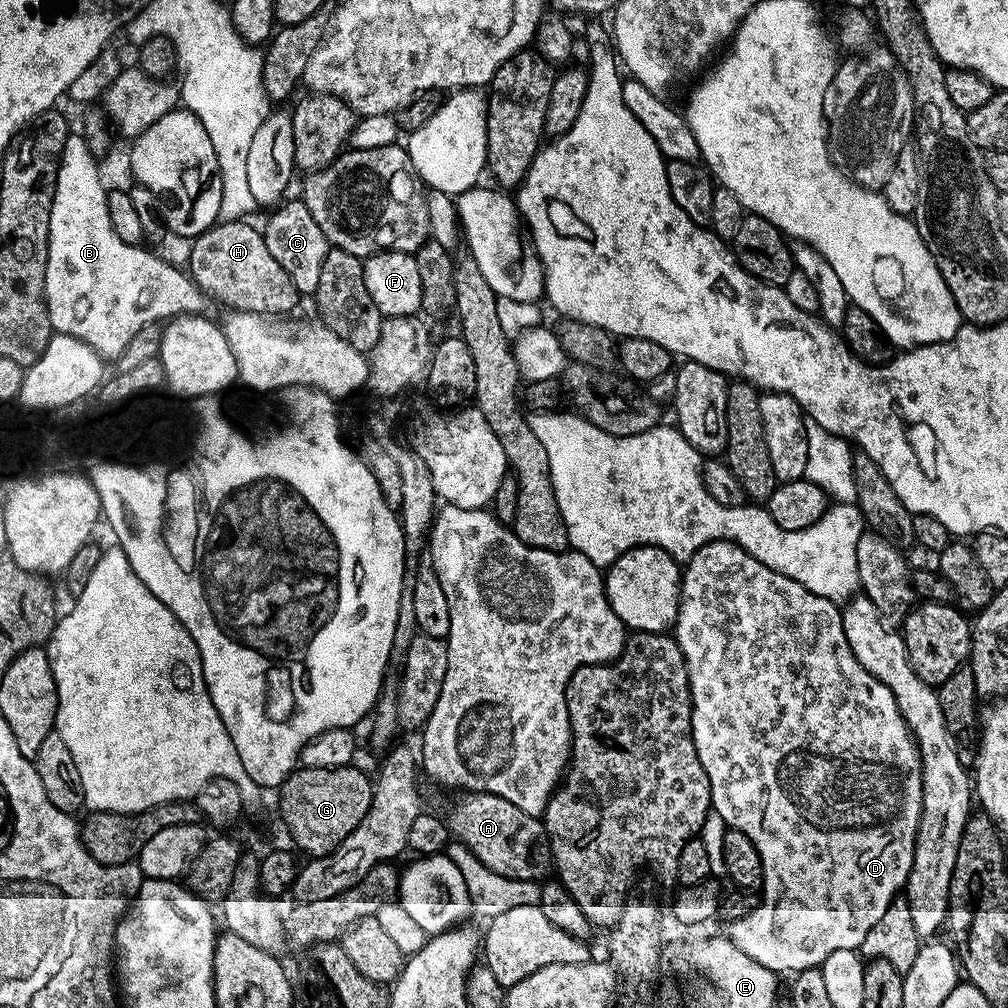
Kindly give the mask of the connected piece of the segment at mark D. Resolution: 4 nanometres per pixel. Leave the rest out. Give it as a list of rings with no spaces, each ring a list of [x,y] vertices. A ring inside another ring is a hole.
[[[707,544],[683,565],[680,609],[674,635],[688,671],[688,689],[692,695],[692,741],[698,762],[702,762],[702,770],[706,770],[706,778],[710,778],[711,811],[717,812],[729,829],[746,834],[746,838],[754,842],[764,871],[764,897],[759,897],[756,909],[746,914],[746,918],[727,923],[727,939],[732,940],[746,958],[777,974],[795,974],[811,968],[824,957],[834,954],[834,950],[859,949],[866,934],[870,934],[870,926],[882,918],[886,906],[897,899],[899,892],[896,891],[899,888],[901,891],[908,883],[914,862],[916,831],[922,814],[920,752],[894,702],[894,694],[890,694],[890,690],[886,690],[886,686],[882,686],[882,682],[878,682],[878,678],[871,676],[860,665],[858,658],[854,658],[854,650],[850,650],[850,642],[846,642],[841,609],[833,601],[806,590],[806,586],[794,582],[794,578],[786,578],[786,574],[770,570],[770,566],[762,566],[758,558],[737,544]],[[770,780],[776,784],[780,794],[780,826],[762,826],[762,786],[768,786]]]

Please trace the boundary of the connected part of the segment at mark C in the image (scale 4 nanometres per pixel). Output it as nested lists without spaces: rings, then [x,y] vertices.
[[[303,199],[287,200],[273,211],[277,212],[269,218],[268,225],[263,225],[266,250],[270,250],[274,262],[278,262],[278,266],[290,274],[290,282],[294,282],[297,293],[315,294],[318,290],[318,277],[322,275],[322,262],[326,262],[330,245],[318,222],[310,218],[310,210],[306,210]]]

